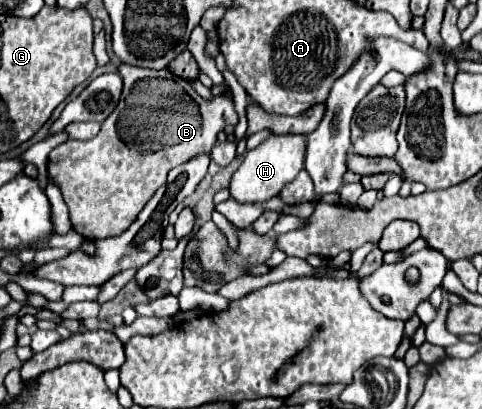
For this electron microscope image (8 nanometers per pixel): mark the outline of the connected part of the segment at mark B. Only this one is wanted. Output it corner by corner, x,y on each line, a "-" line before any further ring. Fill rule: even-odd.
120,64
118,72
124,80
122,98
110,118
104,120
100,134
92,140
68,140
56,146
48,154
48,180
52,180
70,210
72,230
86,240
104,240
120,236
154,196
154,192
166,182
170,168
190,160
198,152
210,152
218,140
218,132
226,124
238,124
234,102
226,96
216,96
212,102
204,102
190,82
170,74
168,70
148,70
138,66

